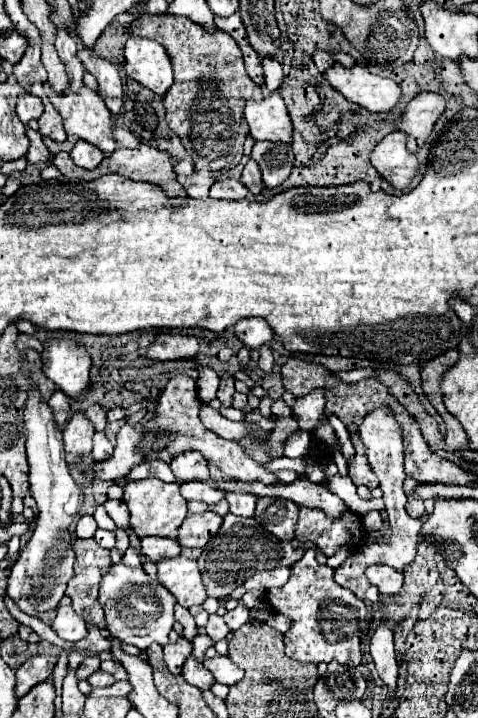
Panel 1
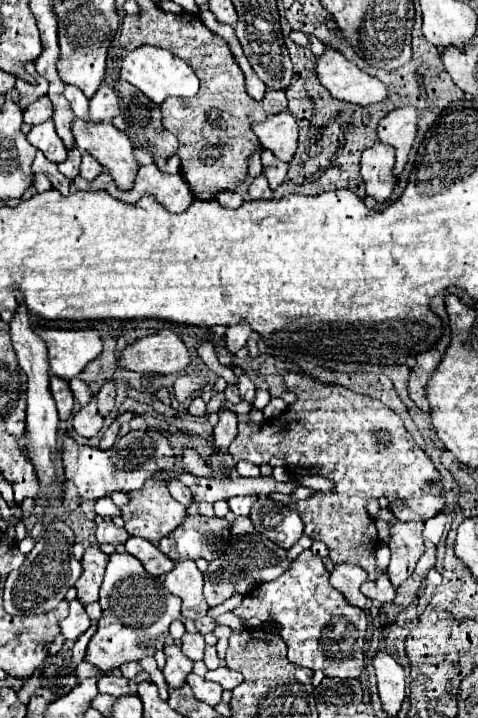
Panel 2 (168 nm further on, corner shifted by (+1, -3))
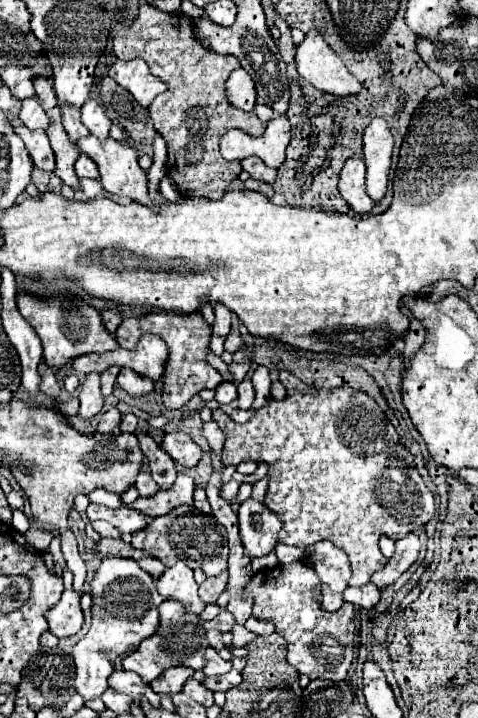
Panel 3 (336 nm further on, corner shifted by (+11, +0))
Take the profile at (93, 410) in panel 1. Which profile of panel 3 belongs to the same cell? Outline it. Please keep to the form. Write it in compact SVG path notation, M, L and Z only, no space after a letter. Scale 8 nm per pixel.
M108 367L106 371L100 373L100 383L102 383L102 397L112 395L112 387L116 383L116 375L118 375L120 367Z

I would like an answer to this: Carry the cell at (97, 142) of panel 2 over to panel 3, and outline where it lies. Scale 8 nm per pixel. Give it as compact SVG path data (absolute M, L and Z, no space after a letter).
M88 135L88 137L80 137L78 139L78 147L84 155L88 155L96 165L98 165L98 171L100 171L100 181L104 185L104 189L108 193L114 193L114 195L126 195L138 203L144 203L144 205L154 205L148 197L148 187L146 187L146 173L144 169L138 167L138 153L136 149L132 149L130 145L126 143L120 143L112 137L100 141L98 137L94 135Z

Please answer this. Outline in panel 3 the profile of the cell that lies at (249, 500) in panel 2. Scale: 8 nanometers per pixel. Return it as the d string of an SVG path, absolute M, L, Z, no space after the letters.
M236 481L224 483L224 485L222 485L222 491L220 491L222 499L228 501L228 503L234 503L234 501L236 501L236 495L238 495L238 487L240 487L240 485L238 485Z

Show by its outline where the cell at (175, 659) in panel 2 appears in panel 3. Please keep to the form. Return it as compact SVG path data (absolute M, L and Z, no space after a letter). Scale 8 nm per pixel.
M176 665L176 667L166 669L158 679L154 679L149 685L156 693L172 695L172 693L178 693L184 685L184 679L188 679L192 675L194 675L194 669L184 667L184 665Z

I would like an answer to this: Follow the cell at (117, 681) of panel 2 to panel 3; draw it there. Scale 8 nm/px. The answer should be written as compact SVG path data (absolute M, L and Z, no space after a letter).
M116 669L116 671L108 677L108 685L110 685L114 691L118 691L118 693L128 695L132 701L140 701L142 693L148 689L148 685L142 681L140 675L130 673L130 671L122 671L122 669Z

